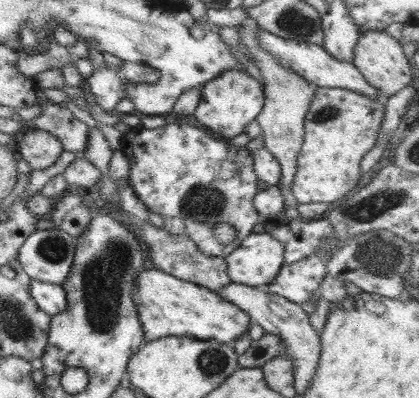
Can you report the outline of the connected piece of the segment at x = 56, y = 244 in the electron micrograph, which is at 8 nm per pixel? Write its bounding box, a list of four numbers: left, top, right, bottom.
[18,229,76,285]

